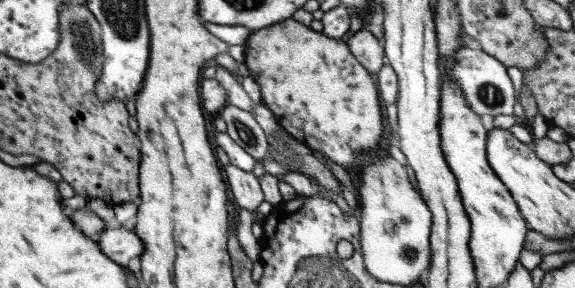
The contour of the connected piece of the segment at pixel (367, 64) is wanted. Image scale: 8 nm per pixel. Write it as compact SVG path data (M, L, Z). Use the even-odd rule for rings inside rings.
M361 29L353 33L347 41L349 53L355 57L355 61L365 67L371 75L377 75L385 63L385 51L379 39L375 39L369 31Z

